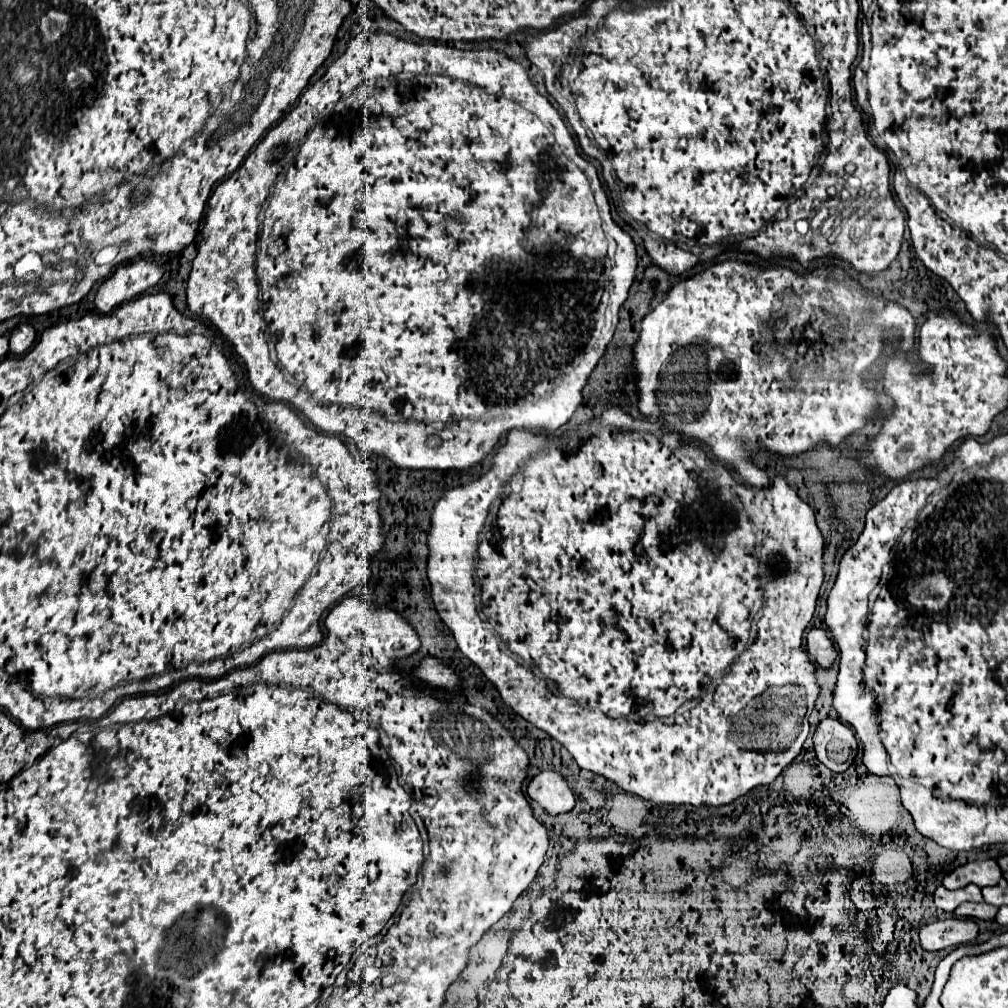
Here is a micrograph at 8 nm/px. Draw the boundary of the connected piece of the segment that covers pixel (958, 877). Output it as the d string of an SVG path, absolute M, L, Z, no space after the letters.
M974 860L968 862L964 866L954 868L944 880L942 884L948 890L956 890L956 888L964 888L966 884L976 884L980 888L984 886L994 886L998 884L1002 878L1002 872L996 864L996 860Z

